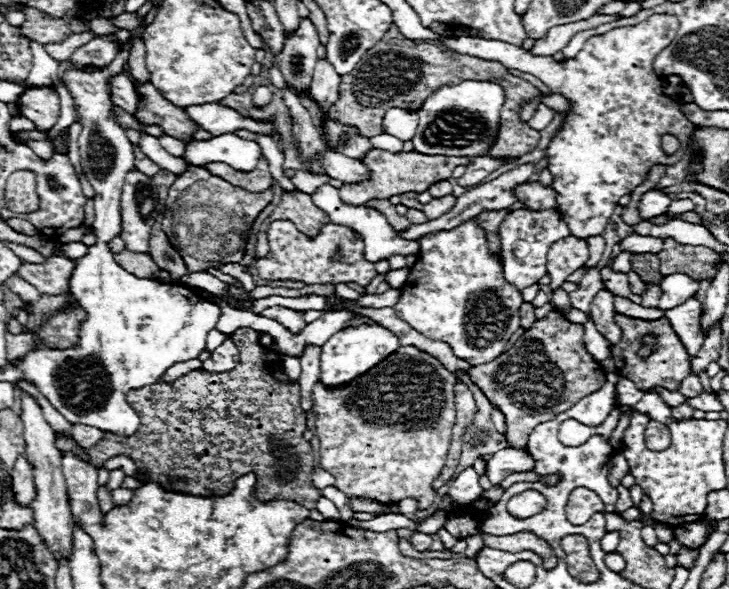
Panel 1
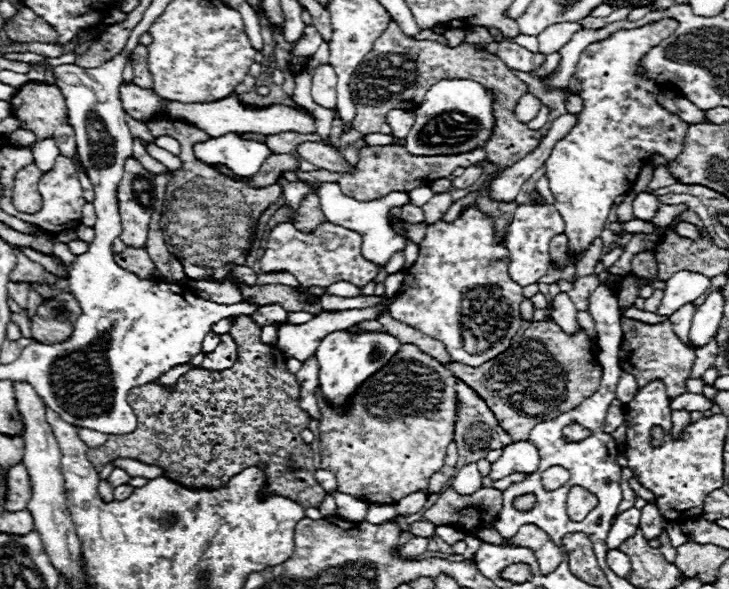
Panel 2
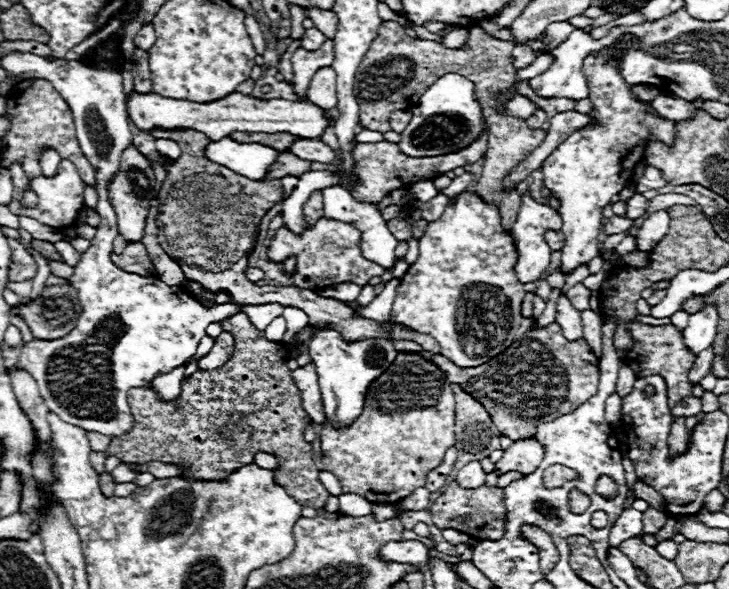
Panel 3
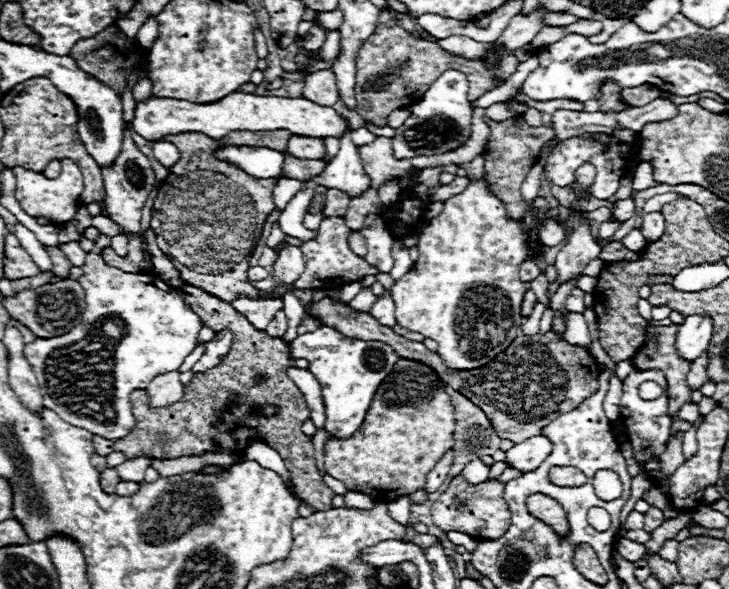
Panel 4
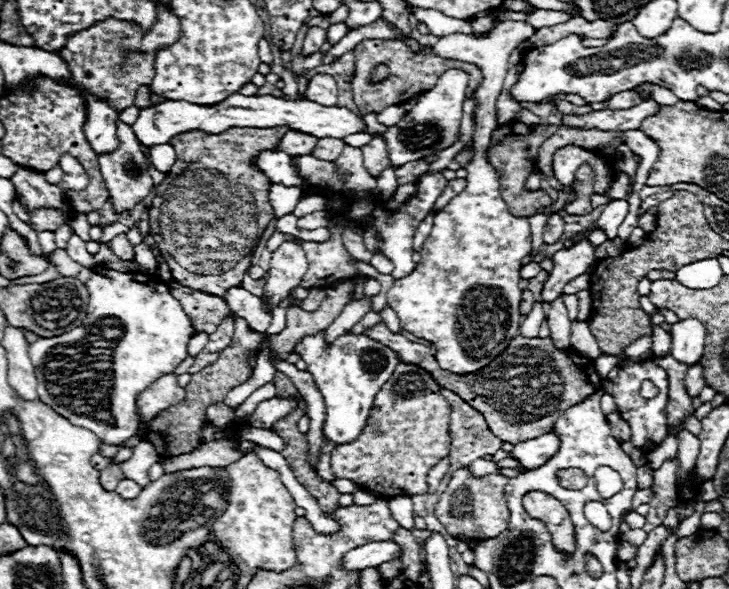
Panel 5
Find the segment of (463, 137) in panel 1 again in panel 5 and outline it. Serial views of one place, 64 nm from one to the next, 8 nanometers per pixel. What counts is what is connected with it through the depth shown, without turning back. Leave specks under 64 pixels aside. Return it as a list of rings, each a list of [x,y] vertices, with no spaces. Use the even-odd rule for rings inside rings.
[[[446,70],[438,84],[424,94],[418,104],[404,114],[404,118],[396,124],[390,126],[384,134],[380,134],[388,146],[388,156],[394,168],[420,160],[424,156],[438,154],[440,150],[452,146],[458,140],[460,134],[460,120],[462,120],[462,102],[466,98],[466,86],[468,86],[468,74],[462,70]]]

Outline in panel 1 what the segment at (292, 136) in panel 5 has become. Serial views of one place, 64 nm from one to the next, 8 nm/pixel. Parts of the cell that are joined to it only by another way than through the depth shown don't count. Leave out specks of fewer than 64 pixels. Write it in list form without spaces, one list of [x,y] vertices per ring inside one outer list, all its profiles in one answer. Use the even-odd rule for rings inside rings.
[[[324,150],[322,158],[318,158],[318,164],[332,176],[338,178],[340,182],[360,182],[368,178],[368,168],[360,160],[352,160],[340,152]]]

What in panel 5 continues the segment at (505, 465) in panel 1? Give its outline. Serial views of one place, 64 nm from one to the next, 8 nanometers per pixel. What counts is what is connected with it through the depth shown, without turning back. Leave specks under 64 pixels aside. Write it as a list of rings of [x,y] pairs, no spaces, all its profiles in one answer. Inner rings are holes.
[[[550,432],[550,434],[534,438],[534,440],[516,444],[510,456],[516,458],[524,468],[532,470],[532,468],[548,462],[548,458],[552,458],[552,454],[556,454],[558,446],[560,446],[560,438]]]

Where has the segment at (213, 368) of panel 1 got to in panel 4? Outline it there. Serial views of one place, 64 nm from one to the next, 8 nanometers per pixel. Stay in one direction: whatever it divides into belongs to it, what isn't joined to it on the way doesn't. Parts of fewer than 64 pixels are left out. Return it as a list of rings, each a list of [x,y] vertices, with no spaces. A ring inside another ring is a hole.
[[[224,328],[224,330],[220,330],[220,332],[216,332],[216,334],[218,334],[218,336],[212,338],[212,340],[206,344],[206,350],[204,350],[202,358],[194,364],[194,368],[192,368],[194,374],[196,374],[196,372],[204,372],[204,370],[216,366],[216,364],[220,362],[220,358],[222,358],[224,354],[228,354],[228,350],[230,350],[230,346],[232,346],[232,332],[230,332],[228,328]]]

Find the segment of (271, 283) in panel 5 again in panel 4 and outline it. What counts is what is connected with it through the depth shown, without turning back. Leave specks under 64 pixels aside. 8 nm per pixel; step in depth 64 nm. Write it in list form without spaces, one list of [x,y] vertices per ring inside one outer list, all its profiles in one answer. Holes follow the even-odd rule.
[[[284,246],[276,260],[274,260],[274,272],[272,272],[272,280],[278,286],[292,286],[300,274],[304,274],[304,256],[302,250],[296,246]]]

